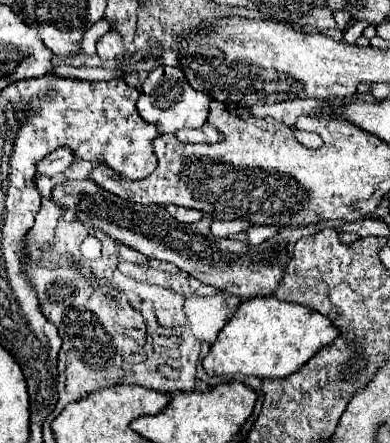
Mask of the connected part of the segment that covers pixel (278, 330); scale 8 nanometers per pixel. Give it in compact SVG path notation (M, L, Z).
M256 296L238 306L236 314L220 330L208 356L202 360L202 366L208 376L244 374L258 378L288 378L318 354L318 350L332 344L338 334L336 326L316 310L274 296Z

